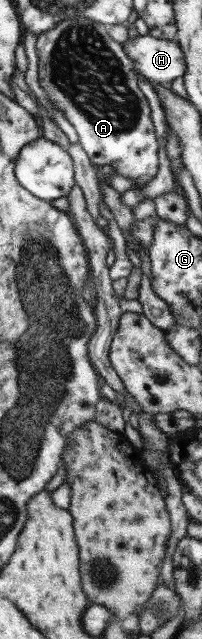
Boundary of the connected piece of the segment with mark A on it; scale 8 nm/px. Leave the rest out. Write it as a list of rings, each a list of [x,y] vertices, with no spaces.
[[[66,18],[37,37],[40,85],[53,105],[75,127],[78,142],[95,166],[111,165],[118,174],[134,180],[135,189],[144,188],[158,172],[160,145],[154,132],[151,107],[138,85],[138,74],[122,44],[110,38],[102,23],[90,18]]]

